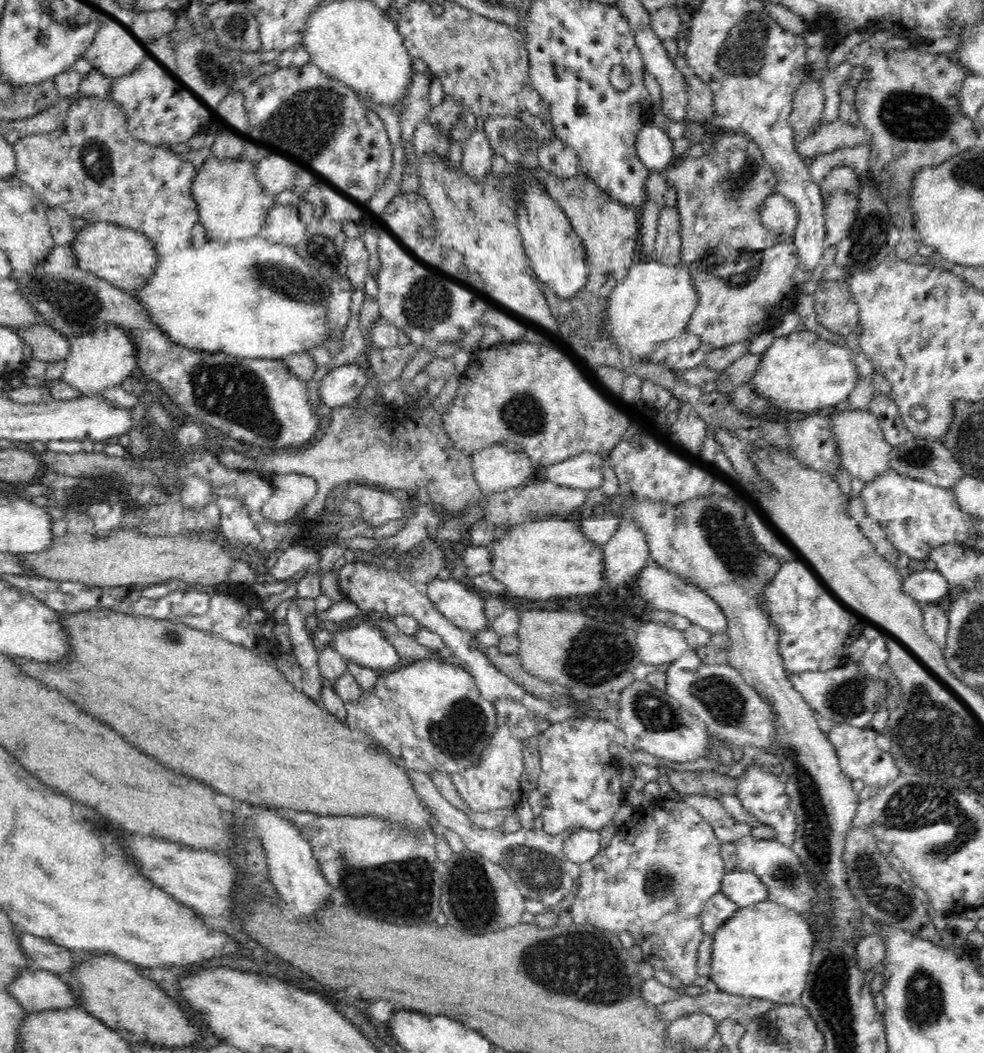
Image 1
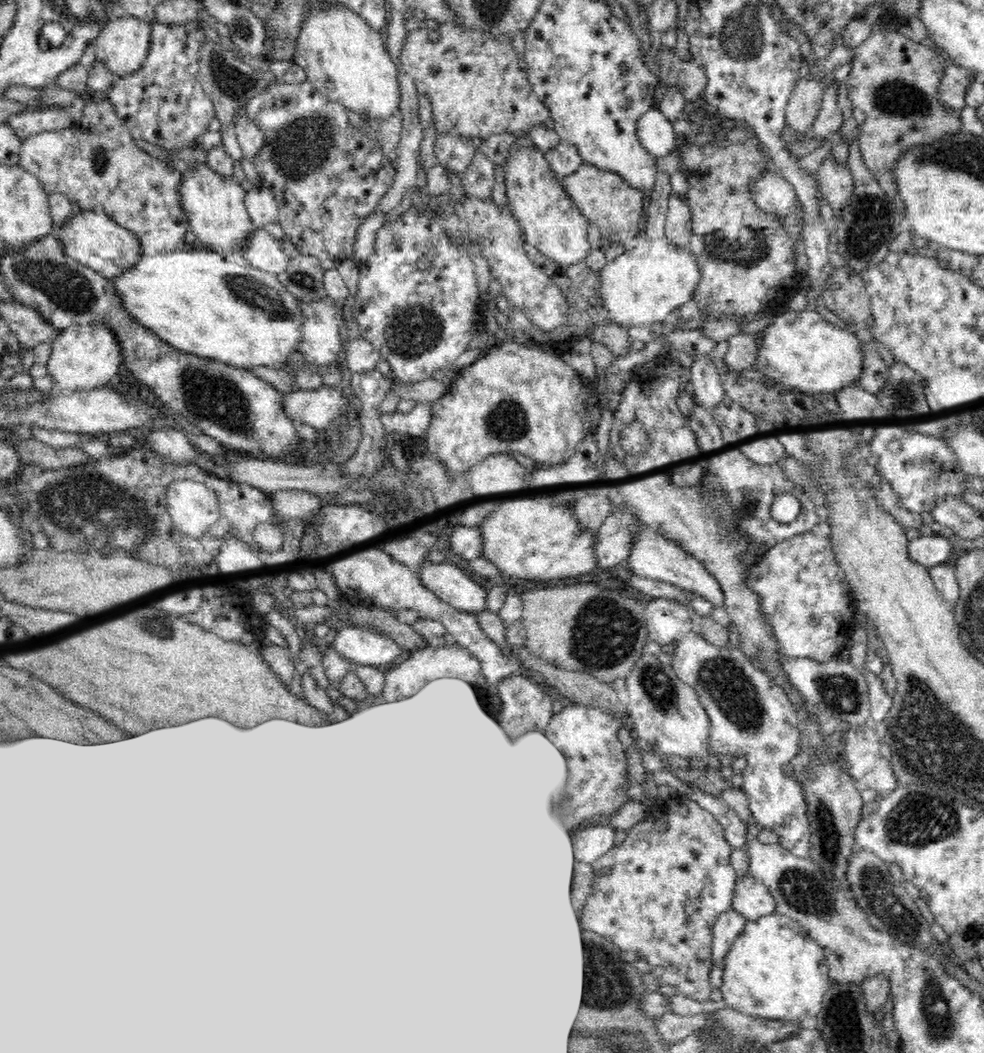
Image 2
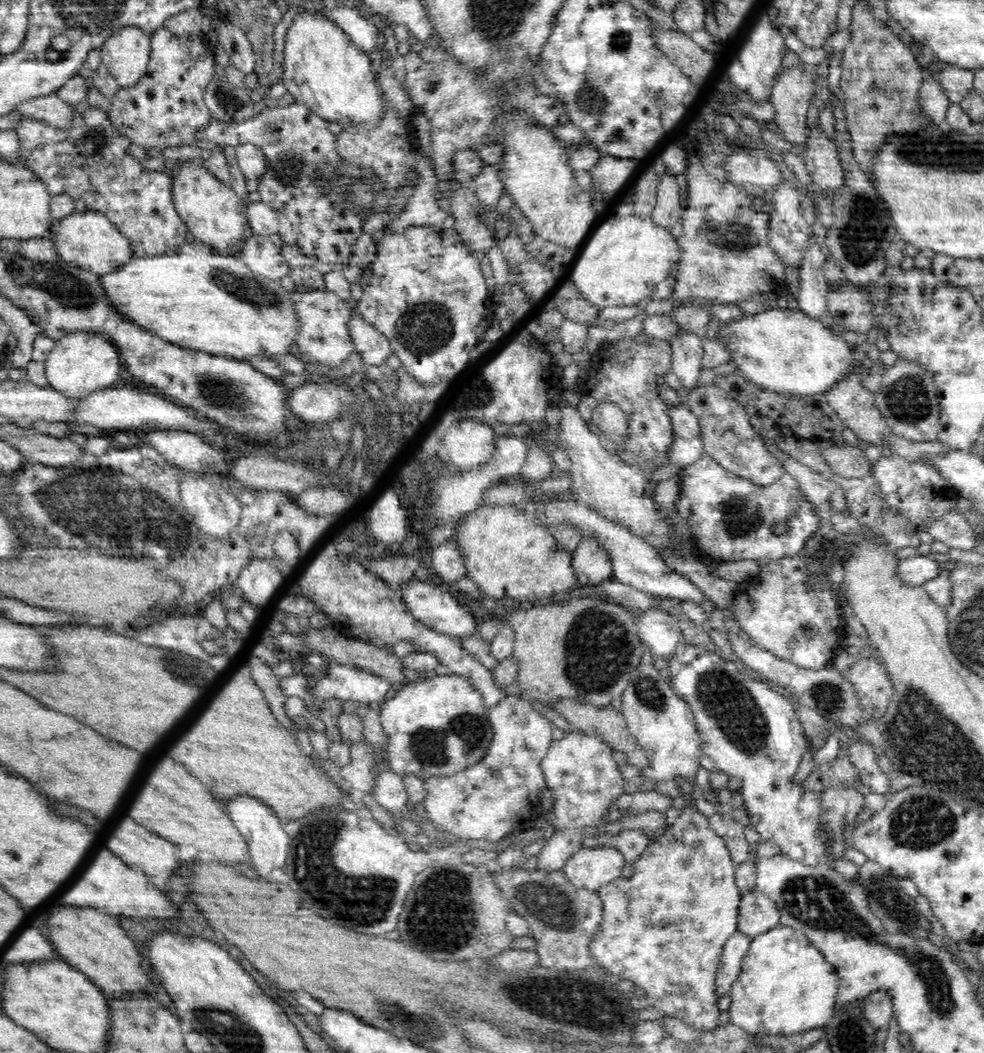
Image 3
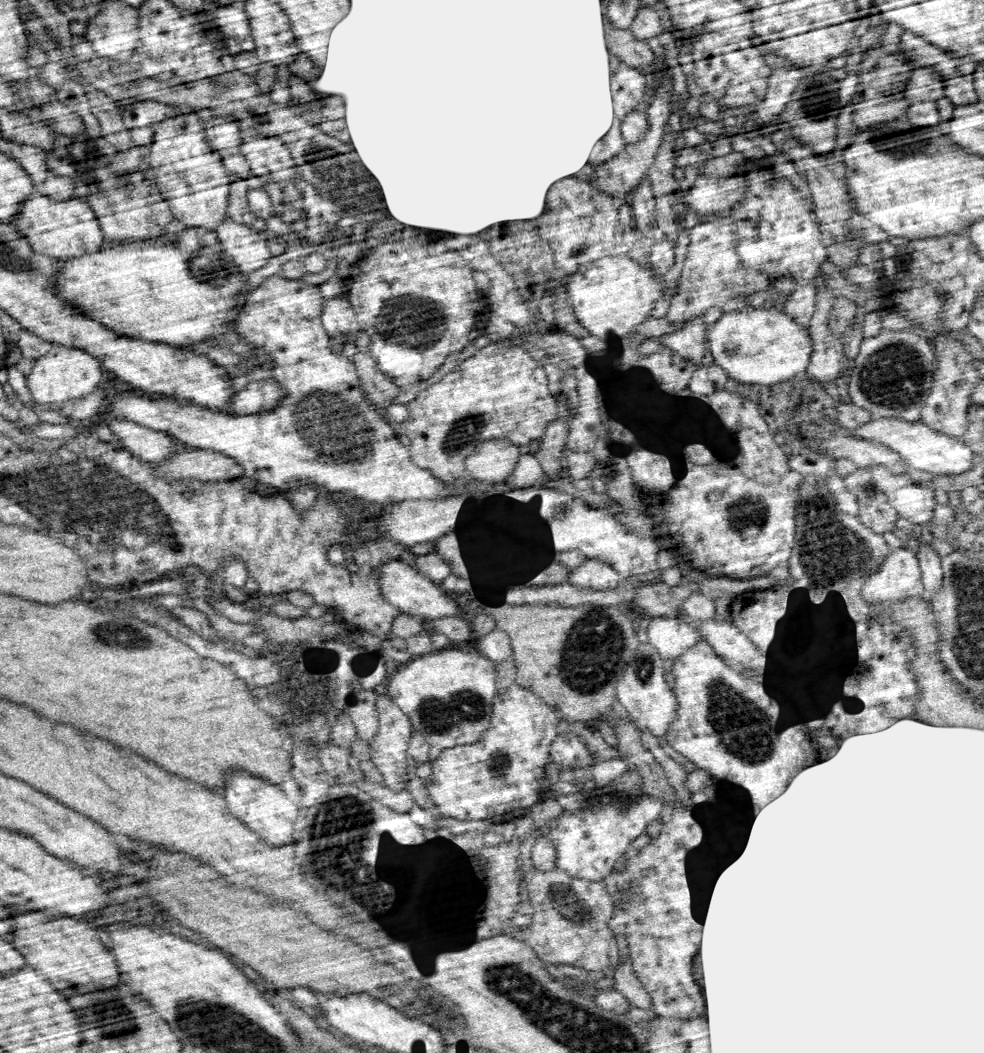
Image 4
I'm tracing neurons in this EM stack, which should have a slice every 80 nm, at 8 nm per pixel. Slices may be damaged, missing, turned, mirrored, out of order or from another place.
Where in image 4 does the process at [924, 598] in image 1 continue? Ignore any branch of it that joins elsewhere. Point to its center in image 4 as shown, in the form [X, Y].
[899, 578]

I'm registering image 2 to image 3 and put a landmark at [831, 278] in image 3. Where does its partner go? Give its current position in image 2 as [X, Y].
[830, 278]

